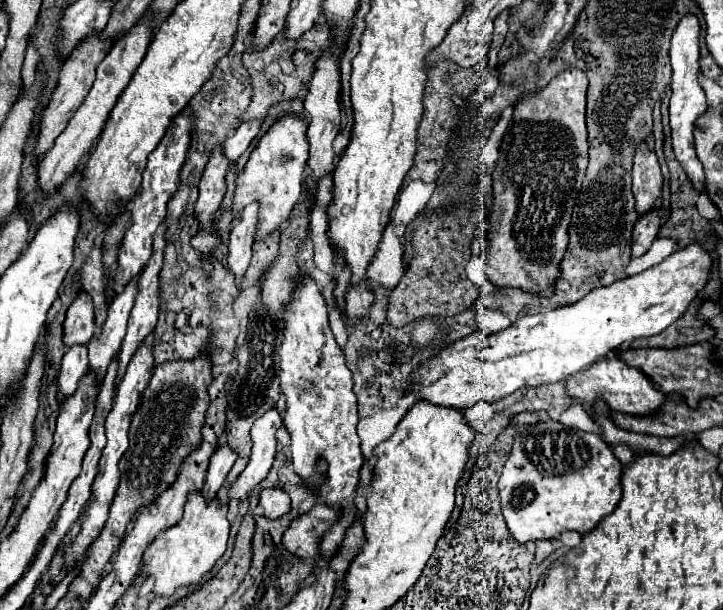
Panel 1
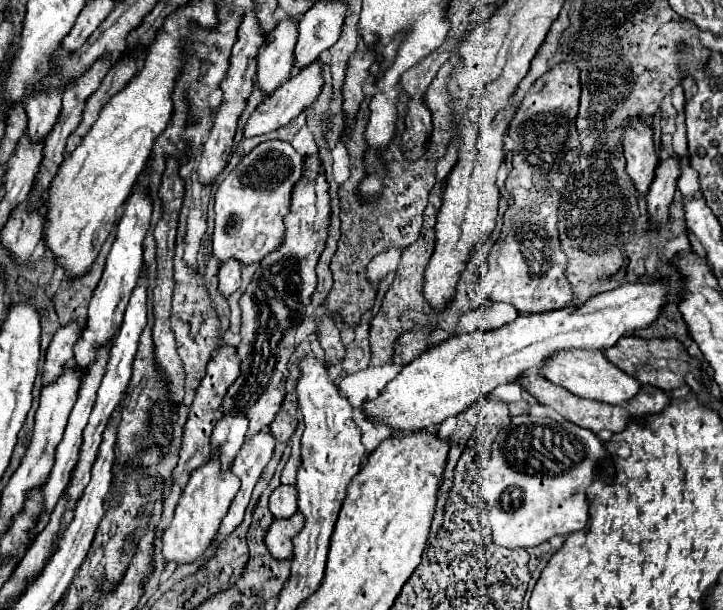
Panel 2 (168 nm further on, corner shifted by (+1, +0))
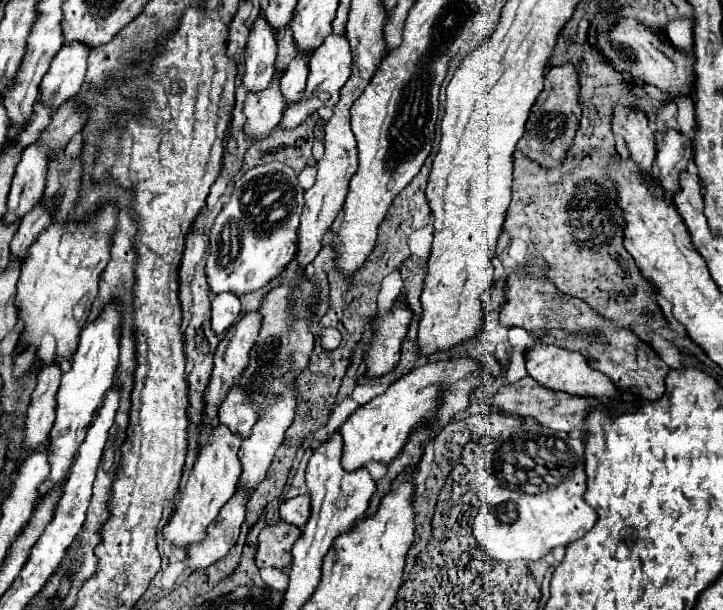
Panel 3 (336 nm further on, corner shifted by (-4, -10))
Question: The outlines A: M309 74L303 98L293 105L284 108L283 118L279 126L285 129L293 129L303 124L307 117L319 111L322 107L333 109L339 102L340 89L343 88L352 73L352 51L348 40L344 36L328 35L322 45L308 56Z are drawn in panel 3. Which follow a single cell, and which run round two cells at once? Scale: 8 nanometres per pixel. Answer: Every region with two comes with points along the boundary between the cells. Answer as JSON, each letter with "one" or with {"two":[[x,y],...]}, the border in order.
{"A":"one"}

